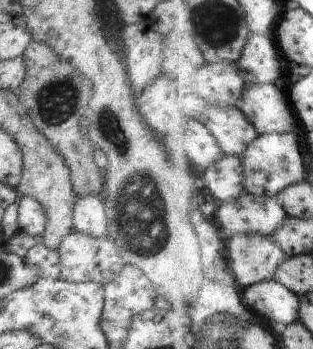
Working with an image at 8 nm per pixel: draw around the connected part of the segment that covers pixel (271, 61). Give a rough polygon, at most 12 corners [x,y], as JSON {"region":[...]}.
{"region":[[254,36],[240,62],[250,86],[282,76],[278,50]]}

